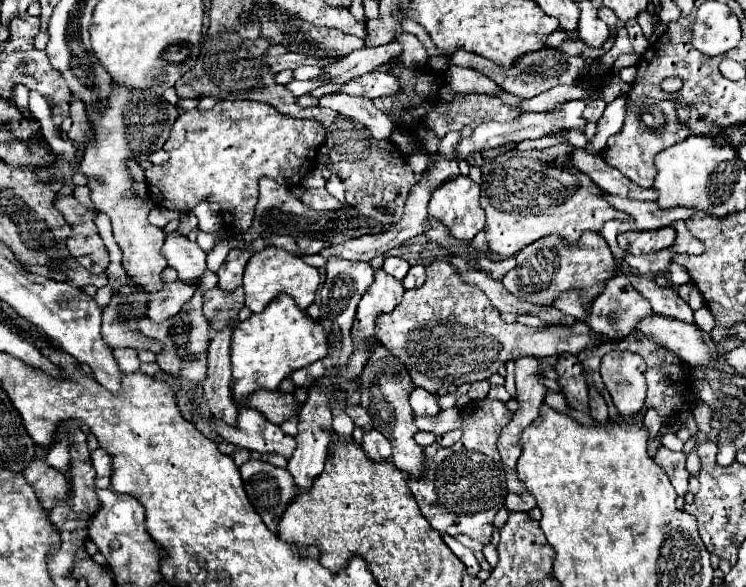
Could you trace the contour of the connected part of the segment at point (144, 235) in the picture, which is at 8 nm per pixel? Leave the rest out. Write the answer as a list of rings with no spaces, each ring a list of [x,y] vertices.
[[[113,82],[111,94],[99,104],[89,106],[87,110],[93,138],[85,144],[85,154],[79,164],[79,172],[87,178],[87,186],[91,190],[91,200],[95,208],[111,218],[115,240],[123,252],[125,272],[137,282],[137,286],[149,292],[147,316],[155,322],[175,316],[181,306],[193,298],[195,288],[187,286],[185,282],[165,284],[161,280],[161,272],[168,267],[161,254],[165,232],[147,222],[147,216],[151,212],[151,198],[147,194],[135,194],[127,162],[141,162],[147,154],[161,150],[165,140],[169,138],[169,130],[177,116],[177,108],[157,92],[125,88],[123,84]]]

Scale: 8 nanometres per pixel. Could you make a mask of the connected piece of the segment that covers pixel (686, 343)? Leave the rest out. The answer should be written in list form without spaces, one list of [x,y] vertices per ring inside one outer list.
[[[653,314],[645,320],[639,320],[637,330],[643,332],[649,340],[675,352],[683,362],[691,366],[715,366],[713,354],[703,342],[703,334],[695,324],[685,324],[681,320]]]

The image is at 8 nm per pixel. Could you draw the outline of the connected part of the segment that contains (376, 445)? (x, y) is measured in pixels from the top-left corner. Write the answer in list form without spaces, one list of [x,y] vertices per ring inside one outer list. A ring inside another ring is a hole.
[[[375,428],[363,434],[363,450],[367,452],[367,456],[371,460],[391,458],[391,444],[389,444],[389,440],[385,440],[385,436],[381,432],[377,432]]]

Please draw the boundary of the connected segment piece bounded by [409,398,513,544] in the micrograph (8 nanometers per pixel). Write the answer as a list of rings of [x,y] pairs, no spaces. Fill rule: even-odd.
[[[491,398],[477,400],[477,404],[469,404],[469,406],[461,408],[463,436],[459,442],[455,442],[449,448],[443,448],[437,442],[423,448],[423,452],[425,452],[423,474],[419,478],[409,478],[409,488],[417,500],[423,516],[441,534],[449,534],[449,536],[465,534],[465,536],[473,538],[475,542],[481,542],[481,544],[491,540],[491,524],[493,524],[497,510],[505,504],[505,492],[507,492],[503,464],[501,464],[499,452],[497,452],[497,438],[499,438],[503,426],[509,424],[511,416],[513,414],[499,400],[491,400]]]

